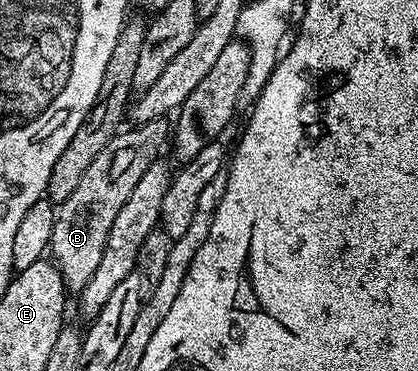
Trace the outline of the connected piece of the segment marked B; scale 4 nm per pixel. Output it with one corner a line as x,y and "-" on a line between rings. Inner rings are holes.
166,118
128,128
128,131
123,129
115,134
109,145
105,145
105,149
93,157
93,165
85,169
77,189
73,189
67,200
58,204
49,251
70,292
82,291
90,277
93,277
101,261
109,229
113,229
113,221
117,213
121,213
121,205
129,201
129,193
133,193
137,181
141,181
141,173
145,173
145,169
149,169
149,165
160,158
159,150
163,142
169,139

